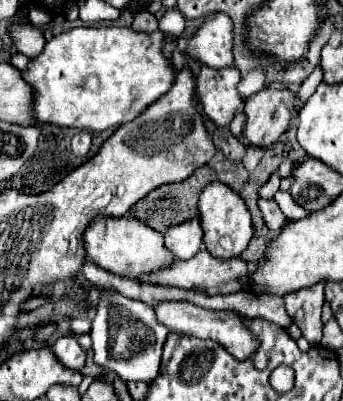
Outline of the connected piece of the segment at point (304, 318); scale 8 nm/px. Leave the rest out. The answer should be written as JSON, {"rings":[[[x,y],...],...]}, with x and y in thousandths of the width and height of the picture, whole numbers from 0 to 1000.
{"rings":[[[924,706],[901,721],[872,721],[831,736],[831,771],[854,805],[878,820],[883,840],[907,865],[930,865],[936,855],[936,766],[948,751],[948,706]]]}

